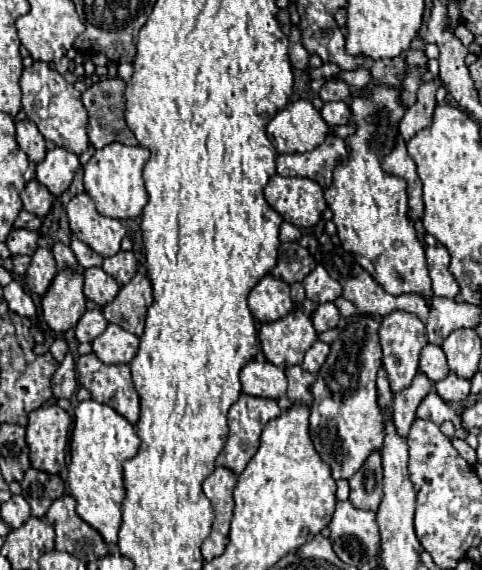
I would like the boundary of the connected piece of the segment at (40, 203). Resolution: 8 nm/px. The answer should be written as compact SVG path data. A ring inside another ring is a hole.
M31 179L21 191L21 201L27 211L35 213L37 217L45 217L53 205L53 195L37 179Z

